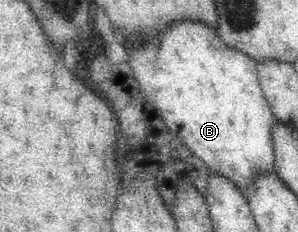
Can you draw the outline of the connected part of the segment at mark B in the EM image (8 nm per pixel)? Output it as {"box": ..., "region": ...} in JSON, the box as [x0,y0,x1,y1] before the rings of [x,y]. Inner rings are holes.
{"box":[125,20,276,195],"region":[[[190,20],[168,26],[159,37],[160,43],[125,47],[130,55],[129,66],[138,80],[143,97],[159,109],[172,135],[178,137],[205,165],[209,175],[224,176],[238,192],[245,195],[253,179],[276,174],[272,128],[276,123],[258,79],[256,63],[250,56],[231,50],[219,39],[216,30],[202,22]]]}

